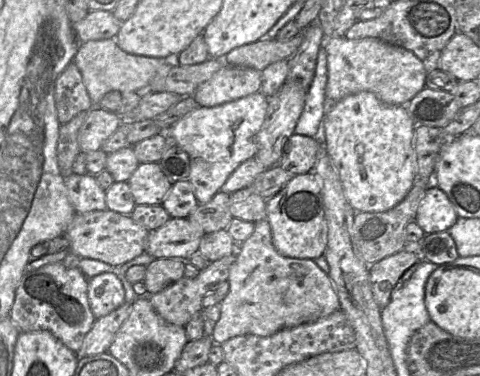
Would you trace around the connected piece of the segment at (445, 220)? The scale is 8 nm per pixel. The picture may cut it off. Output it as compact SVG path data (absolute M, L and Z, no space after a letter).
M431 182L417 209L417 224L425 234L432 234L449 230L458 218L447 194Z

